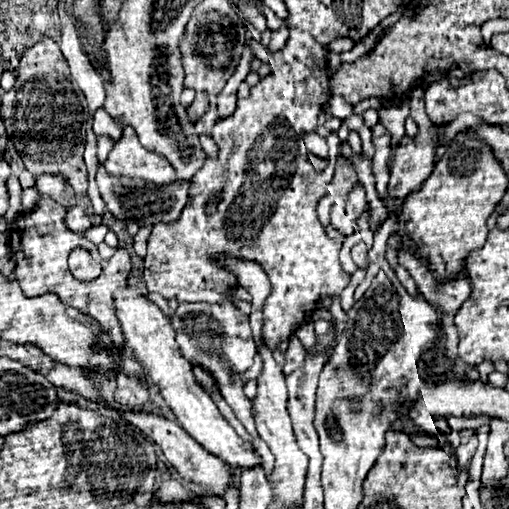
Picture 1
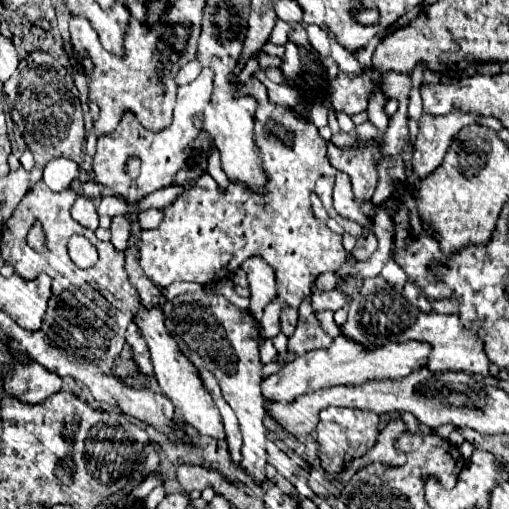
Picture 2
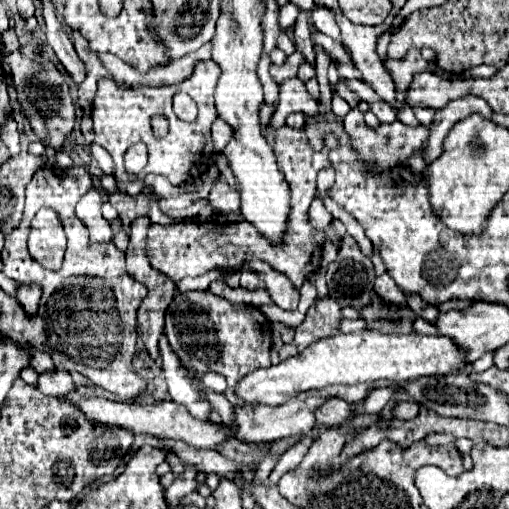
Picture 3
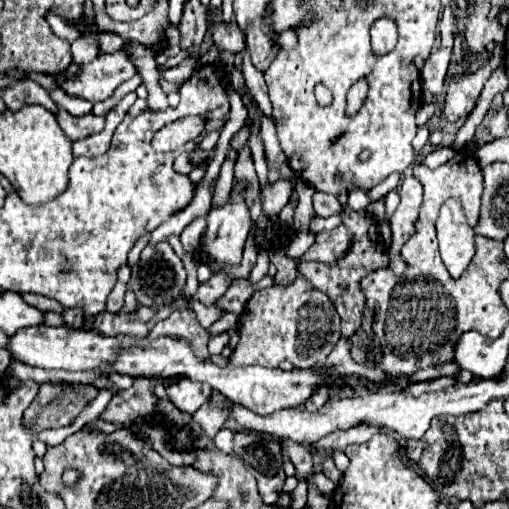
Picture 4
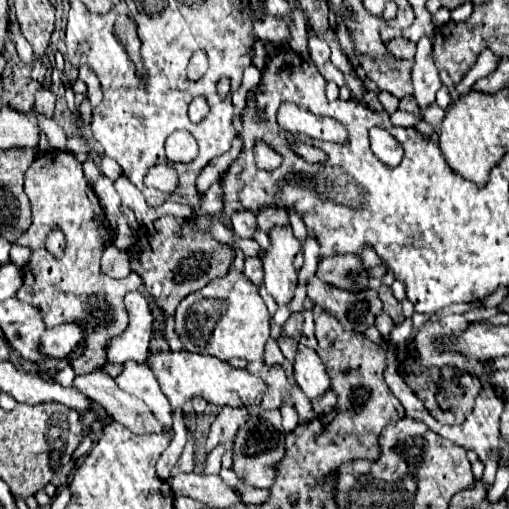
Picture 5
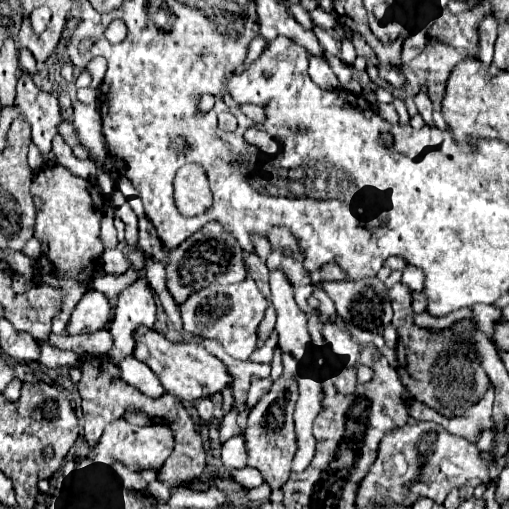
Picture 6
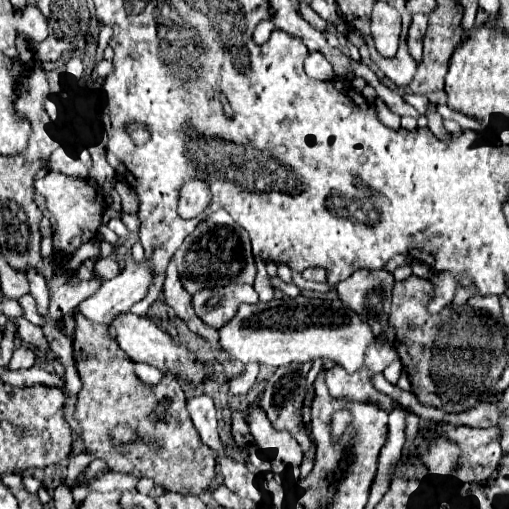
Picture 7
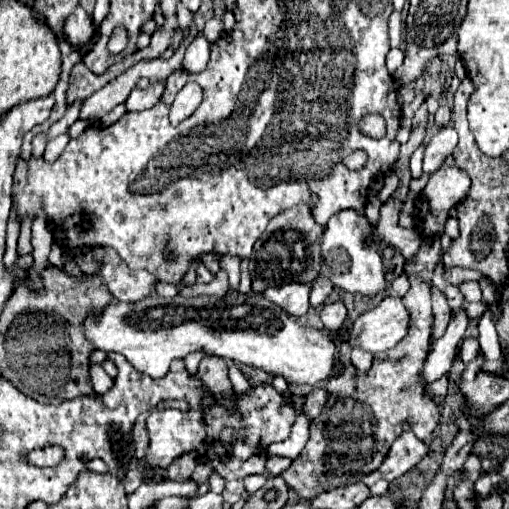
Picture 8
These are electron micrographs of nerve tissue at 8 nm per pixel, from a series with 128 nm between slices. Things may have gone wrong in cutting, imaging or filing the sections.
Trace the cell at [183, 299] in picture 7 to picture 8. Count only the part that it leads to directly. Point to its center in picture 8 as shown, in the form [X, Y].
[320, 288]

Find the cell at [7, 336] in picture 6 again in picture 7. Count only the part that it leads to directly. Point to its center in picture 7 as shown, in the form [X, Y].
[31, 333]

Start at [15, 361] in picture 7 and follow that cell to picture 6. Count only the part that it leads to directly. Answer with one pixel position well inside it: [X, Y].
[5, 374]

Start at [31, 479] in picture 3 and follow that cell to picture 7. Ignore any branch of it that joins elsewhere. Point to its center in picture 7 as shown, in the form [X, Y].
[26, 428]

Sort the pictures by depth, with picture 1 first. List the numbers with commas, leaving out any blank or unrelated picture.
1, 2, 3, 4, 5, 6, 7, 8

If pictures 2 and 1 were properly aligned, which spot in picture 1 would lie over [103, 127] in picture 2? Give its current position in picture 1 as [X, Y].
[107, 137]

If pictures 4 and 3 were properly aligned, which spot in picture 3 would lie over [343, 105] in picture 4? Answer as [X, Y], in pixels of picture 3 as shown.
[165, 105]

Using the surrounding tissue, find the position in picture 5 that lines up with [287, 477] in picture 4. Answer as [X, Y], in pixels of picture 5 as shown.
[221, 477]

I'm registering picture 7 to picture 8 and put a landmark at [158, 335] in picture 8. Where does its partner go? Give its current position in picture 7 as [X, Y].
[350, 335]

